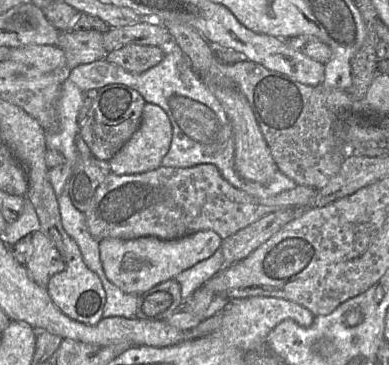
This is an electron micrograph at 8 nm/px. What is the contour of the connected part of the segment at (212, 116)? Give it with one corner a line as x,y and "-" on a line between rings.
170,46
161,62
143,73
131,73
101,59
73,68
68,79
83,92
99,90
109,84
123,84
139,92
146,103
161,107
168,115
173,131
169,151
161,162
162,167
188,168
212,164
229,184
257,197
274,196
297,185
281,171
267,184
245,180
238,174
234,165
235,140
229,119
219,100
178,47

